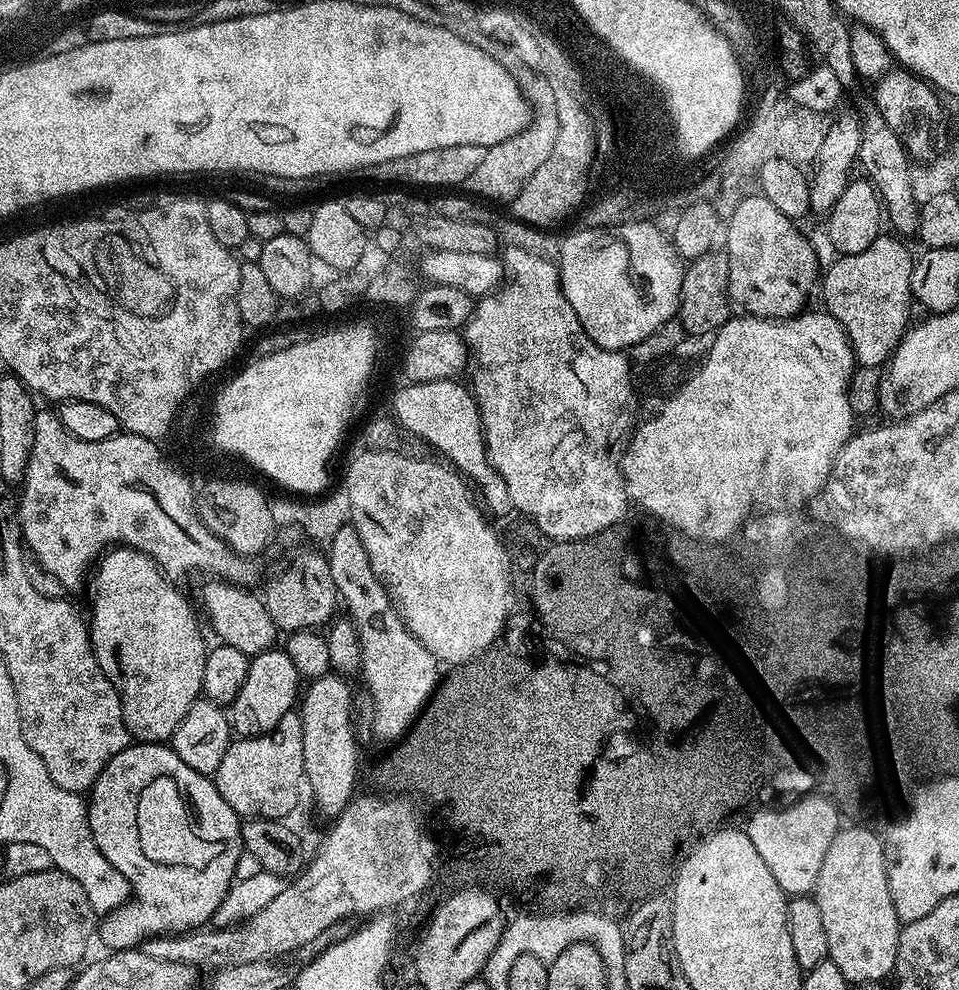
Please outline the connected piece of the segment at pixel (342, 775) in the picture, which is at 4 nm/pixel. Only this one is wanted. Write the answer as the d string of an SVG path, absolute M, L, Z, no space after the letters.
M329 672L311 681L302 692L298 711L302 718L302 762L306 788L312 791L312 800L324 816L335 818L354 798L356 788L356 732L352 729L352 692L349 684L337 673Z

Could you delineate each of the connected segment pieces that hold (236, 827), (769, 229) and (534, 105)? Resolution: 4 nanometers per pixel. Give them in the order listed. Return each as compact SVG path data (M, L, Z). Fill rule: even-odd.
M132 742L129 743L126 750L114 754L110 762L98 774L94 786L87 797L88 822L89 828L93 834L93 840L97 843L98 850L110 860L118 869L119 873L125 876L131 888L131 899L120 907L107 913L104 920L98 924L98 940L105 944L105 949L119 950L122 948L135 948L143 945L144 941L152 939L153 936L166 936L169 934L179 934L190 932L201 926L207 925L215 917L216 911L219 910L223 900L236 880L235 867L238 865L239 856L242 853L240 843L240 825L241 817L236 815L234 809L228 805L226 798L218 794L215 783L209 777L198 774L198 770L190 770L182 758L178 758L176 751L164 742Z
M763 194L747 196L742 203L731 209L726 220L726 232L728 228L728 294L733 301L741 304L743 311L750 316L760 316L762 319L784 320L797 316L805 311L804 303L812 292L812 287L817 287L818 277L822 272L822 264L816 261L816 252L812 244L799 232L797 221L786 218L782 210L774 207Z
M538 84L538 86L526 86L523 94L527 98L531 112L527 127L518 135L511 136L506 142L496 143L487 149L481 165L460 185L467 195L488 202L494 200L510 204L520 194L520 190L534 171L549 157L558 133L556 93L551 84ZM480 170L482 170L482 176L478 176Z

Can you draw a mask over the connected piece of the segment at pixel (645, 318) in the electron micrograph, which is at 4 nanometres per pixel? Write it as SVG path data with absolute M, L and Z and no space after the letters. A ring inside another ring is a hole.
M651 219L605 228L584 226L580 230L570 233L560 244L558 267L566 302L570 302L582 330L595 344L609 352L631 350L642 338L654 334L658 326L670 322L679 313L685 265L665 229L663 232Z

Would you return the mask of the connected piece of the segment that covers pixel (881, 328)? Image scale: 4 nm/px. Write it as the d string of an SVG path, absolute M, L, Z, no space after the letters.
M881 234L874 242L870 242L870 246L866 246L866 250L836 258L829 268L827 265L822 276L823 307L844 327L855 363L861 369L880 370L887 365L896 347L904 339L910 324L908 311L914 308L914 256L913 253L908 253L903 239L892 236Z

